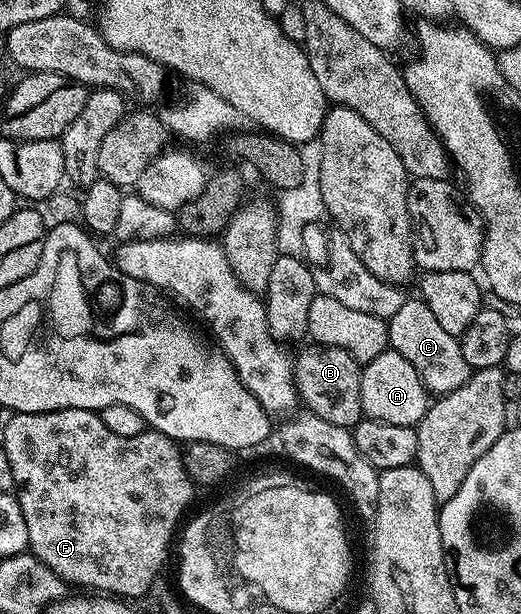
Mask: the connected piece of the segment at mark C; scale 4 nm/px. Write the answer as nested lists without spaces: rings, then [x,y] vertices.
[[[418,298],[404,299],[401,310],[393,314],[387,321],[387,342],[390,351],[401,354],[413,370],[421,378],[432,397],[438,398],[457,390],[457,386],[464,384],[470,377],[473,369],[465,362],[465,354],[461,354],[459,337],[447,333],[437,322],[429,306]]]

